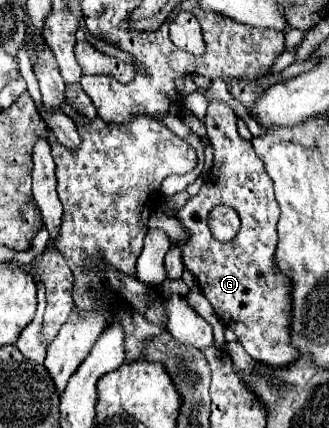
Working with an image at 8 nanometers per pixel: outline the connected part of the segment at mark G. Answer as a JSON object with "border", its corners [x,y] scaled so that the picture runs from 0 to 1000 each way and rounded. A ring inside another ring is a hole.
{"border":[[[644,238],[626,262],[626,304],[650,346],[650,388],[638,397],[644,435],[614,435],[565,481],[535,500],[571,556],[541,565],[553,579],[559,626],[596,645],[614,687],[650,715],[657,734],[699,766],[723,799],[772,841],[869,855],[912,827],[881,808],[881,659],[851,650],[833,621],[833,589],[845,570],[839,523],[851,505],[833,463],[833,435],[809,407],[802,379],[778,364],[766,332],[729,322],[717,304],[717,266],[675,238]],[[663,477],[699,481],[723,495],[736,533],[705,565],[663,565],[626,519],[626,500]]]}

